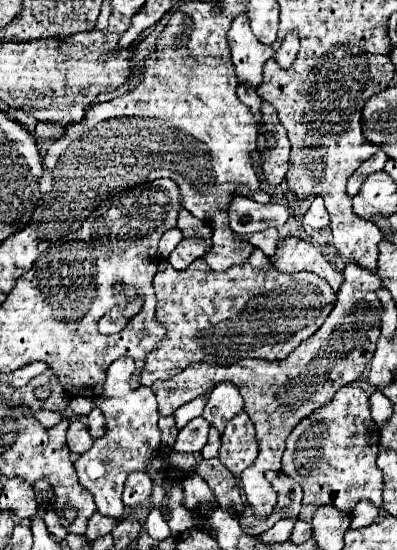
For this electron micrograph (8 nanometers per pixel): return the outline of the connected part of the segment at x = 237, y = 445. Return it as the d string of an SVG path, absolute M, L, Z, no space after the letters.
M241 411L237 417L233 417L233 421L229 421L221 435L219 459L239 479L243 469L253 465L255 449L257 449L255 429L249 417Z

